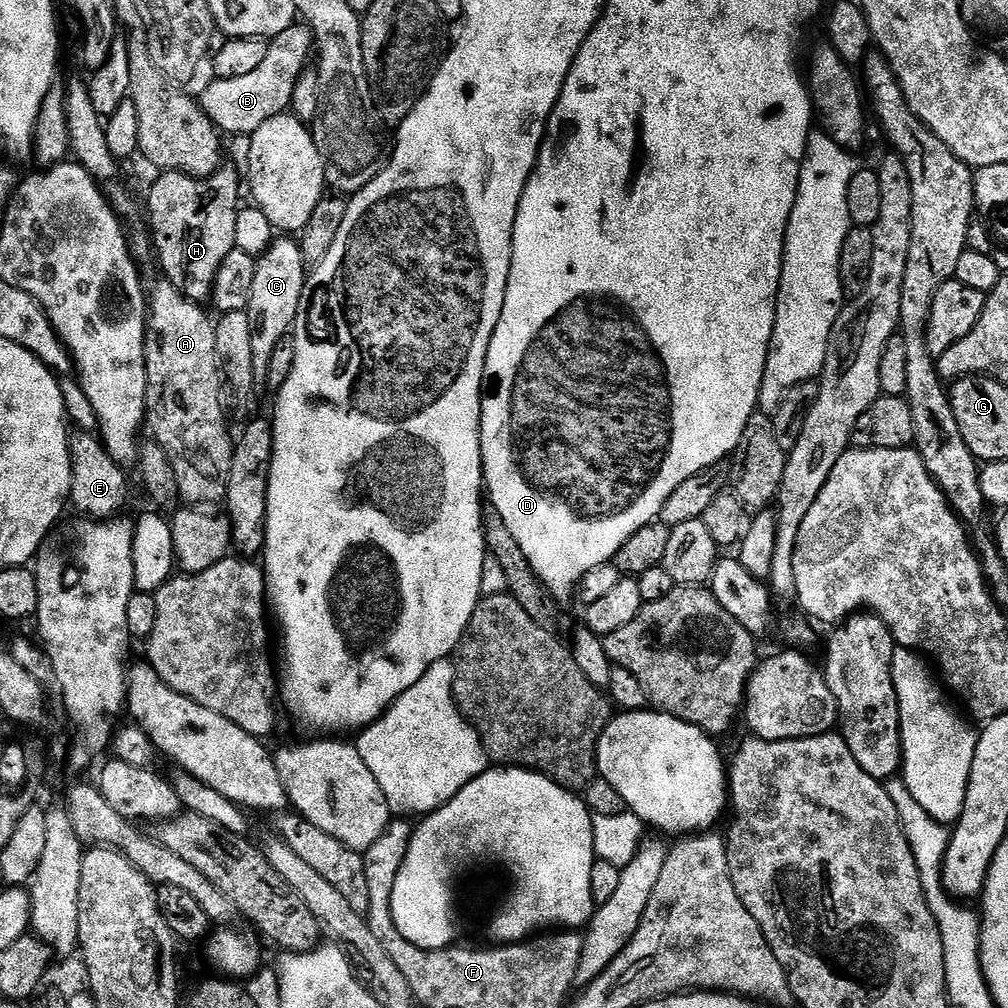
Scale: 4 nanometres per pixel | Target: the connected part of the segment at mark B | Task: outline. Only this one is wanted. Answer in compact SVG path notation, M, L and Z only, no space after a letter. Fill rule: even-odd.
M303 23L282 30L282 34L271 37L266 59L250 74L225 80L213 79L212 85L198 96L200 107L221 133L233 132L236 136L247 137L262 122L289 111L298 78L309 67L308 55L314 52L312 32Z

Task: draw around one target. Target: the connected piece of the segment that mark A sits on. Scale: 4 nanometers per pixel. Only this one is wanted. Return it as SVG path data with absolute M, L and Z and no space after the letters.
M157 279L156 285L151 285L148 296L148 333L144 335L144 357L146 358L146 374L148 375L148 385L146 386L146 428L152 431L151 439L166 450L166 458L170 458L170 466L174 466L174 478L178 478L178 490L181 501L192 506L216 506L221 503L226 494L226 486L230 482L230 462L232 461L232 449L234 447L234 436L228 433L228 420L224 417L224 404L220 401L220 388L222 389L222 377L220 364L216 359L214 346L214 334L216 325L213 317L208 317L203 312L201 305L195 300L187 300L183 294L166 279Z

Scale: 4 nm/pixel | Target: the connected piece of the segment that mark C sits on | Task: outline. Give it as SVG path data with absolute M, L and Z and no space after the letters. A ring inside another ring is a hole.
M273 239L271 246L257 259L254 286L250 286L250 302L246 309L250 318L253 378L256 382L263 382L266 378L274 346L278 346L278 342L282 342L282 338L286 338L293 331L298 302L302 302L305 279L306 265L302 258L302 250L295 239Z

